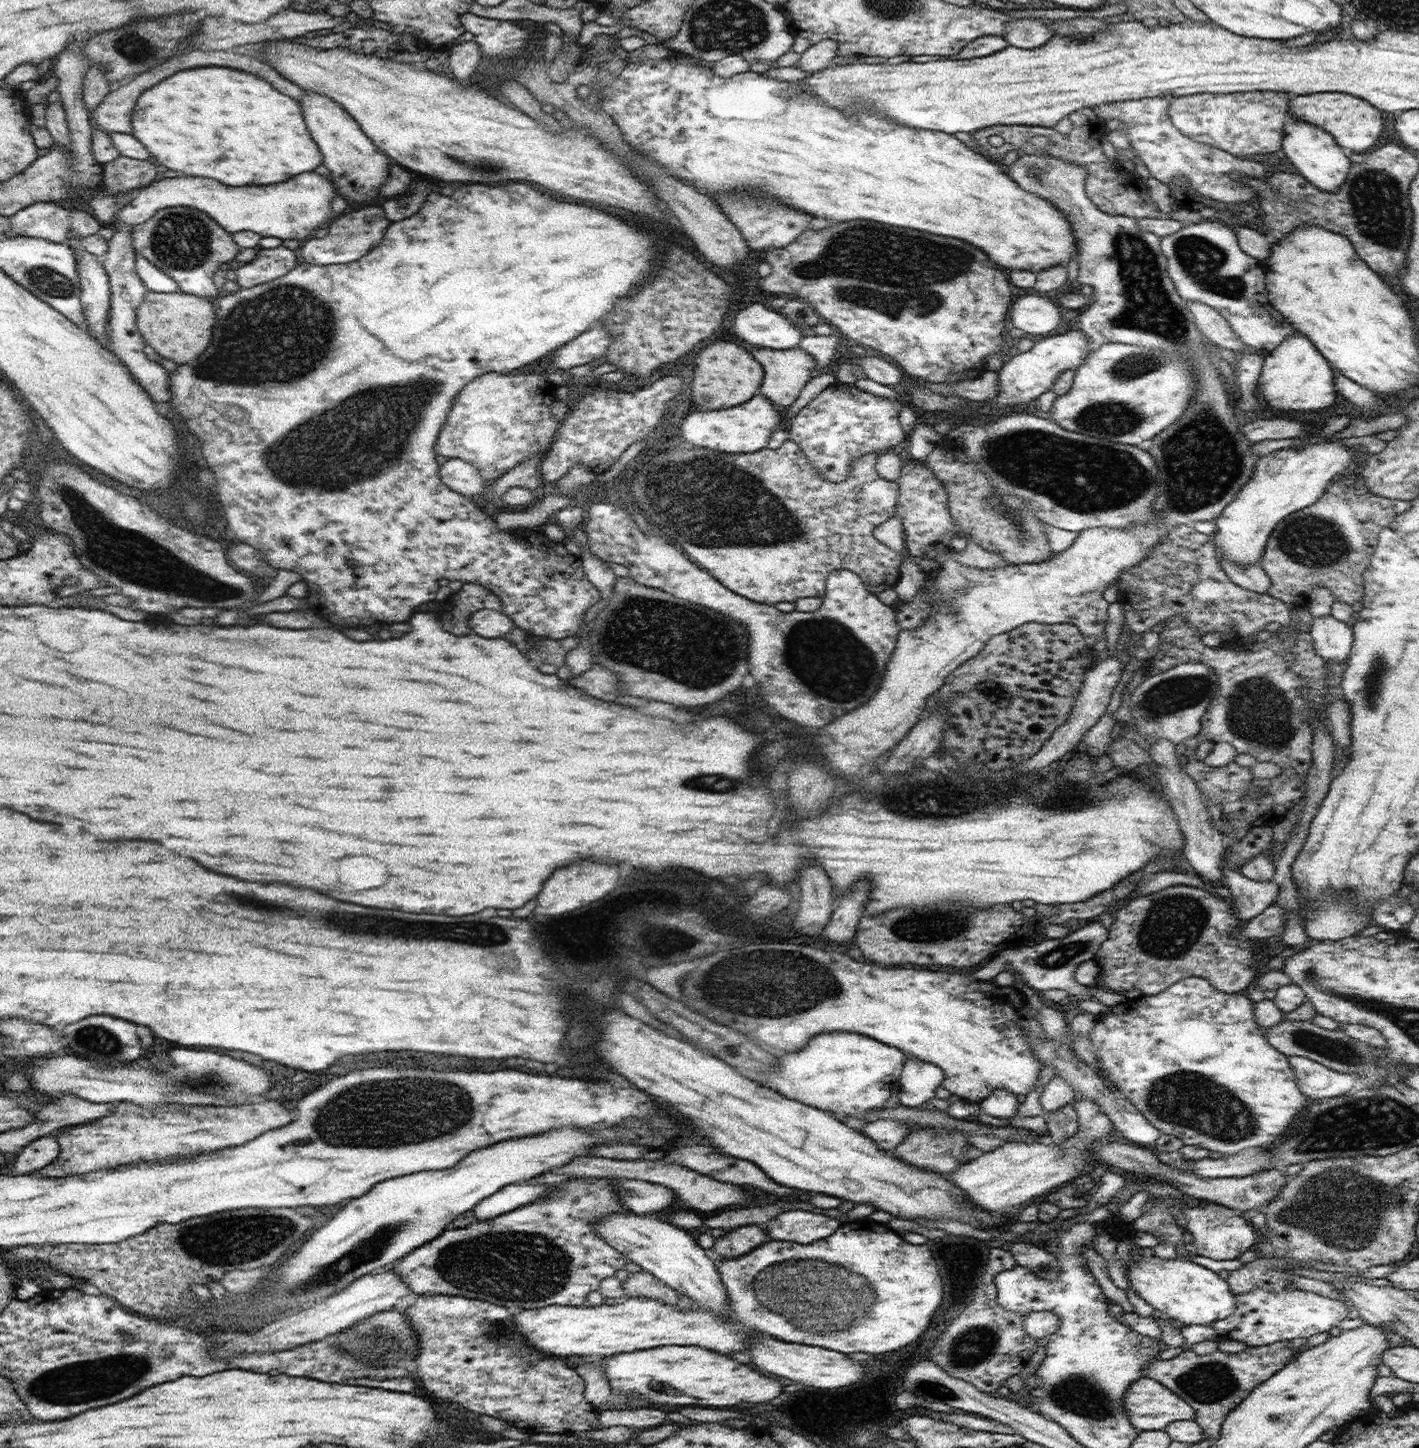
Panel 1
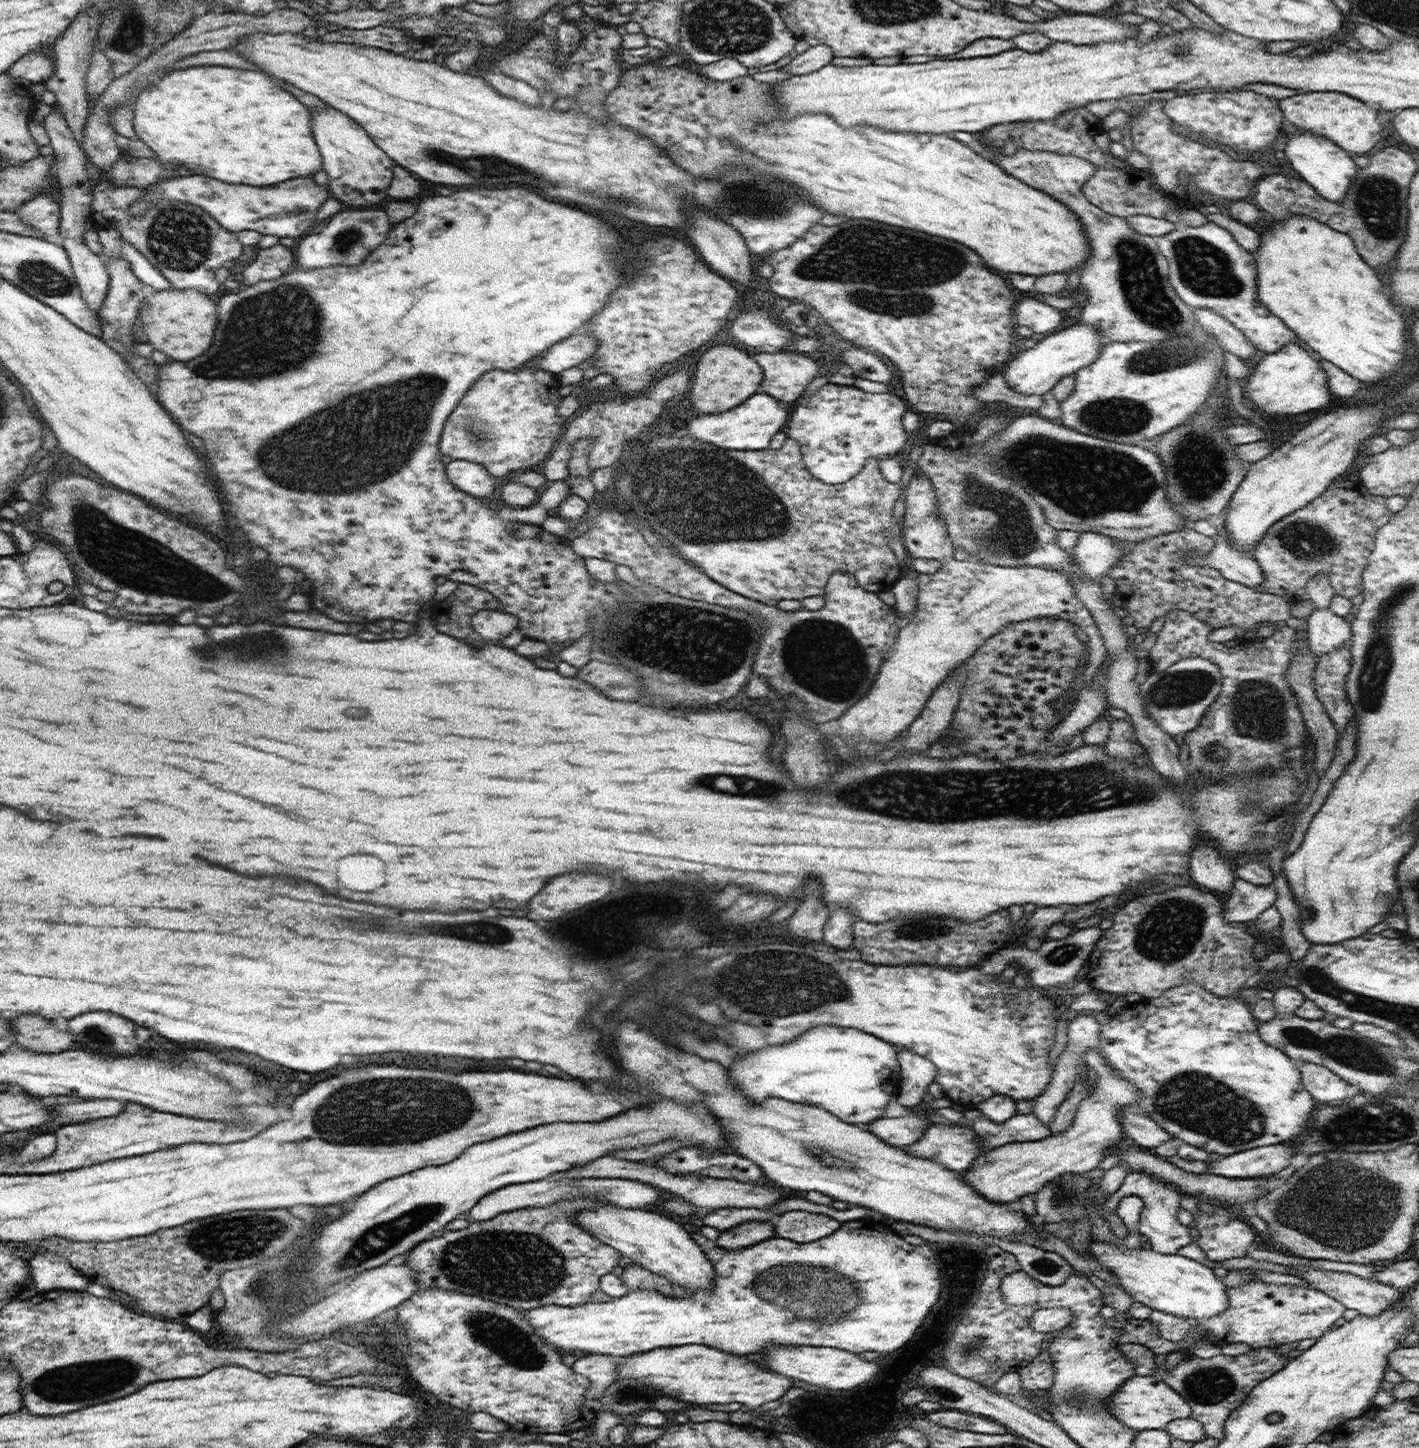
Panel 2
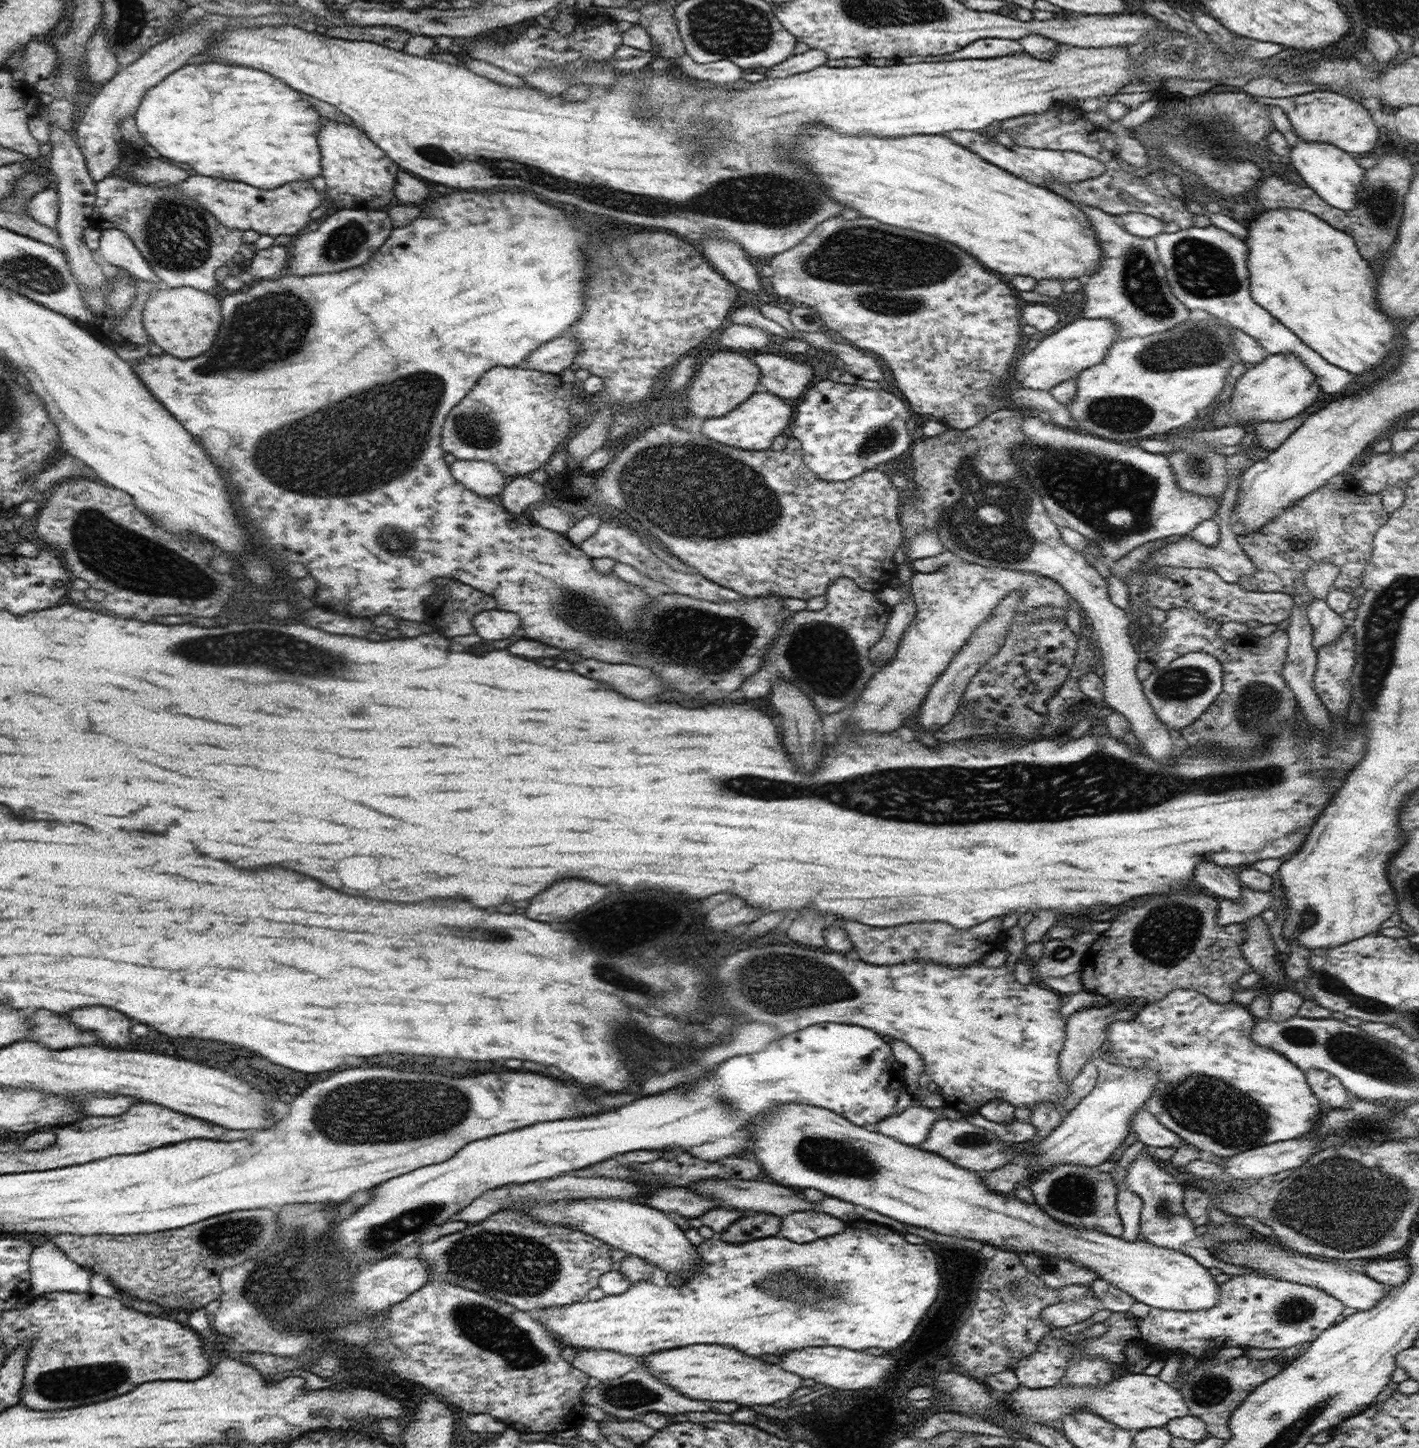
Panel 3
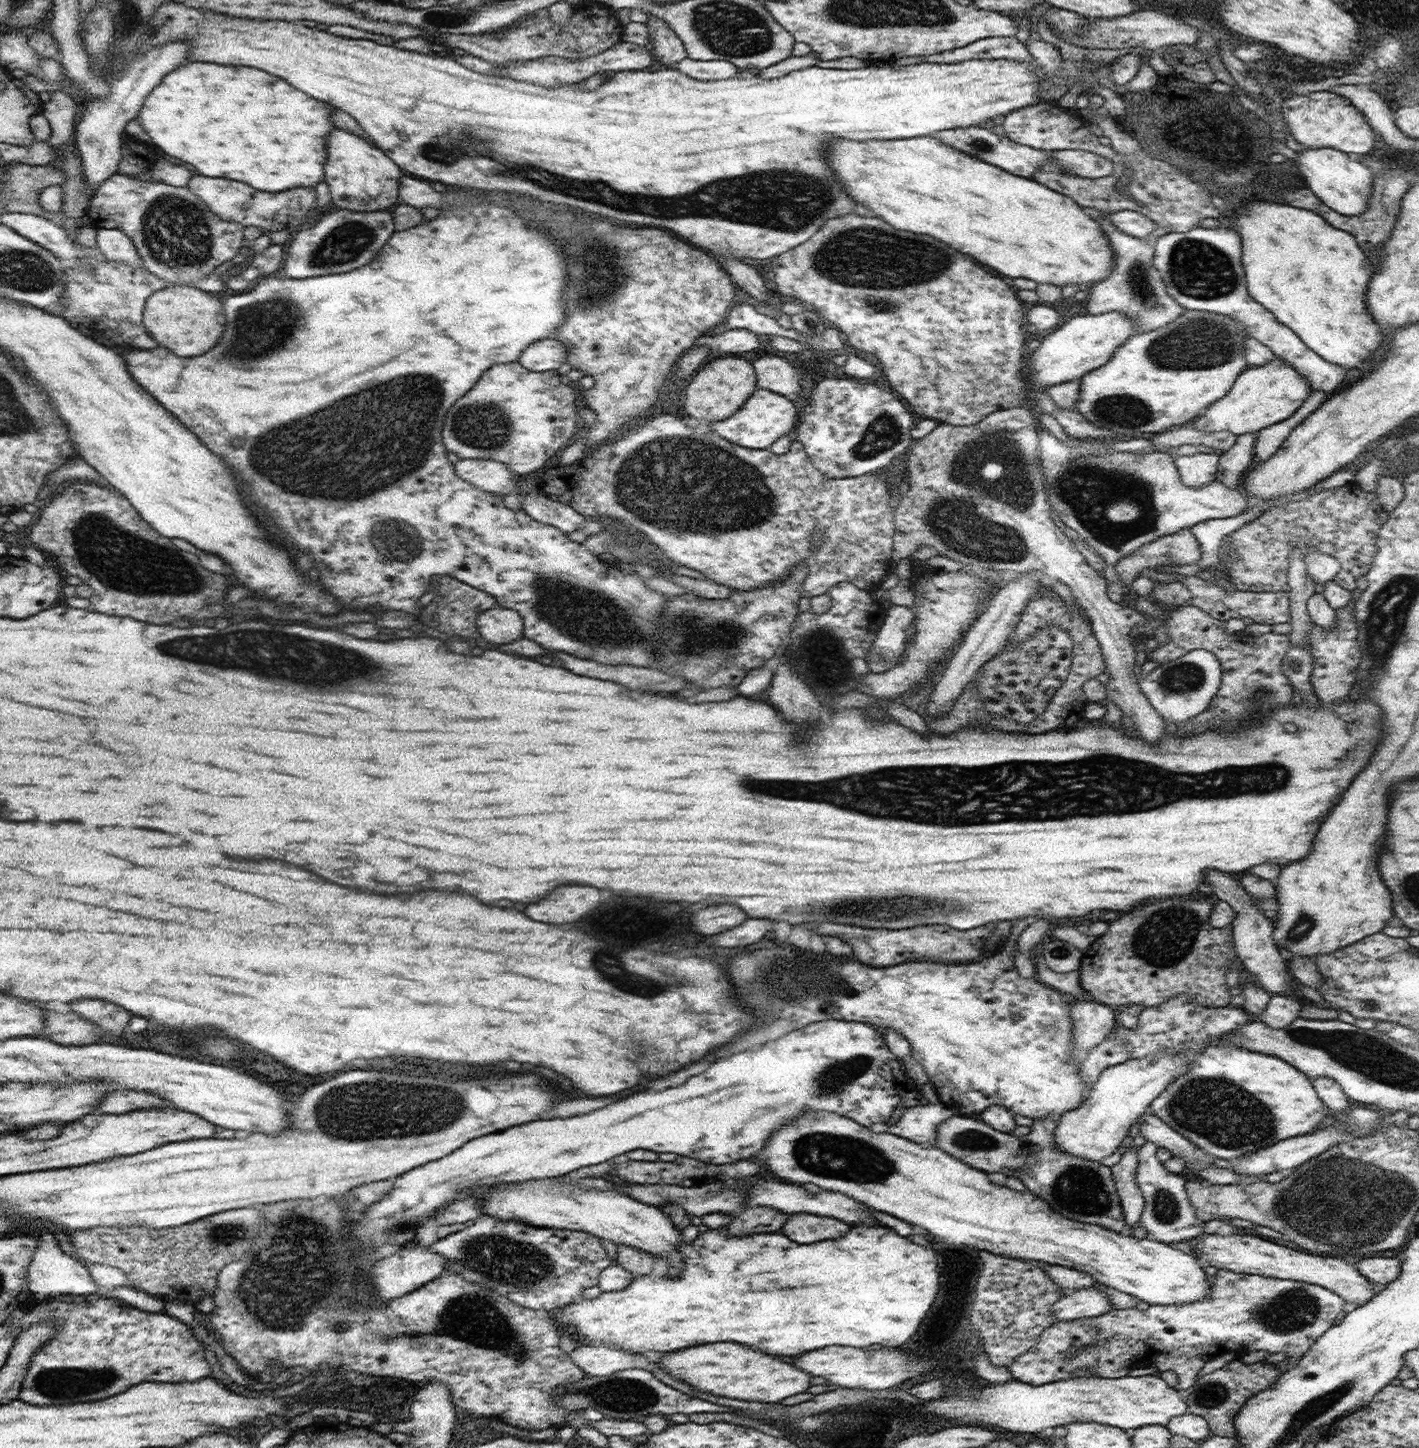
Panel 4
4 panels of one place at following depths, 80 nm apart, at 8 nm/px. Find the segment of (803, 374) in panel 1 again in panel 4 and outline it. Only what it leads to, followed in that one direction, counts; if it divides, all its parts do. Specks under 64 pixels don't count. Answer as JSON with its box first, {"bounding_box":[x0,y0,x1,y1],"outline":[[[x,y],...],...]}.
{"bounding_box":[754,356,801,396],"outline":[[[763,356],[754,362],[758,386],[768,388],[782,396],[800,392],[801,369],[780,356]]]}

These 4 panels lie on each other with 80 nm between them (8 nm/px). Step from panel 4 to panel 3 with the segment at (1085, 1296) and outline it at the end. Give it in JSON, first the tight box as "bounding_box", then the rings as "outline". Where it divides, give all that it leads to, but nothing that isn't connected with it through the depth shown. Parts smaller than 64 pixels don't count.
{"bounding_box":[1041,1294,1102,1328],"outline":[[[1092,1294],[1090,1297],[1084,1297],[1080,1302],[1051,1304],[1041,1312],[1041,1318],[1051,1328],[1072,1326],[1096,1314],[1100,1309],[1102,1309],[1101,1300],[1096,1297],[1096,1294]]]}

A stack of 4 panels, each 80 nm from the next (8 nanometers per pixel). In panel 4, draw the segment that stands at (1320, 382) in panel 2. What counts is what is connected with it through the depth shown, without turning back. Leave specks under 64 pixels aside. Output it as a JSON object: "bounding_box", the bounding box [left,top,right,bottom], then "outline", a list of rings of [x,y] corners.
{"bounding_box":[1194,357,1312,434],"outline":[[[1274,357],[1261,367],[1246,368],[1235,378],[1226,396],[1212,403],[1194,418],[1194,427],[1211,433],[1228,431],[1237,434],[1257,433],[1261,428],[1282,422],[1292,416],[1306,402],[1312,392],[1311,384],[1292,364]]]}

